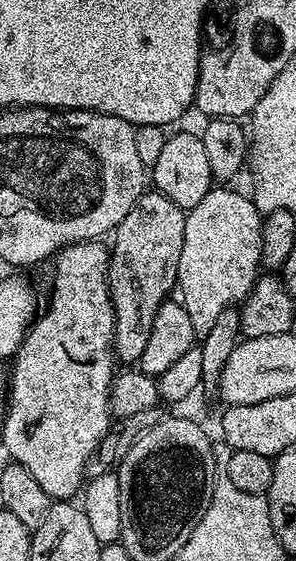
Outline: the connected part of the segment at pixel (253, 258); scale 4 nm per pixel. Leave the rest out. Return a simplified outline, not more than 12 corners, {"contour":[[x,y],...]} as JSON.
{"contour":[[211,187],[188,210],[176,293],[198,335],[260,276],[263,214]]}

